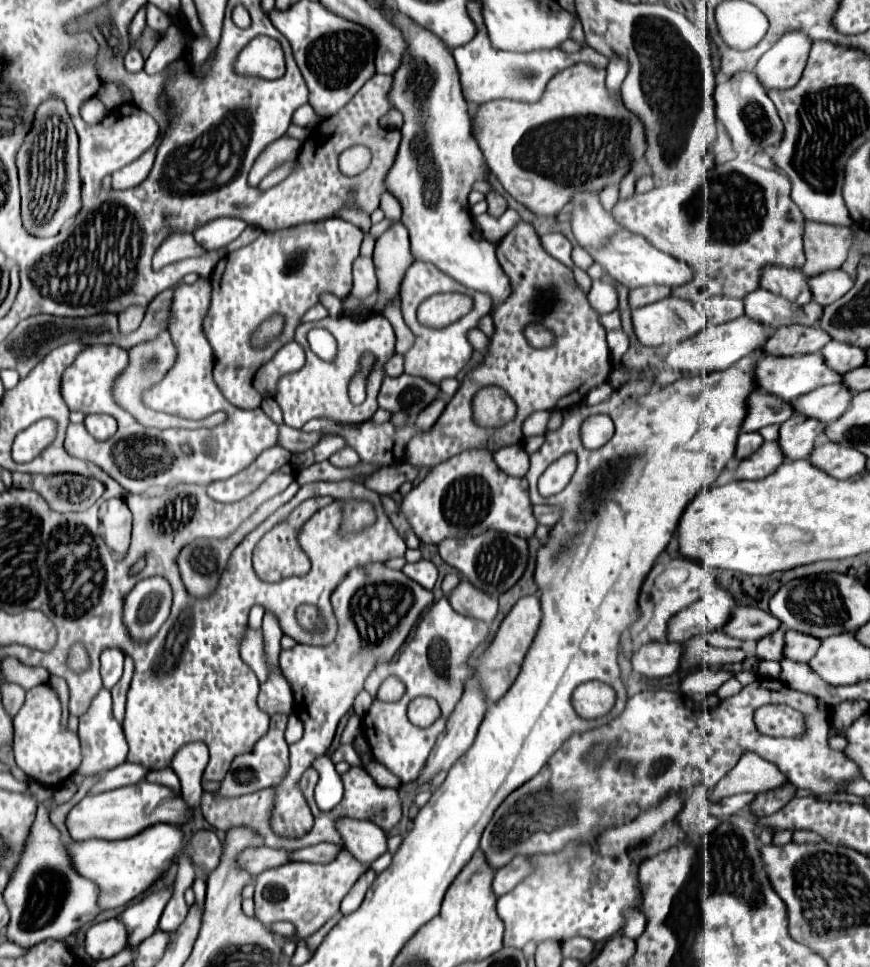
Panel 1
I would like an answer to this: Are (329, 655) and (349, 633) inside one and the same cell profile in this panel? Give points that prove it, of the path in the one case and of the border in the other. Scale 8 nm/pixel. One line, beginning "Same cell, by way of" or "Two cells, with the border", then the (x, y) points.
Same cell, by way of (336, 658)

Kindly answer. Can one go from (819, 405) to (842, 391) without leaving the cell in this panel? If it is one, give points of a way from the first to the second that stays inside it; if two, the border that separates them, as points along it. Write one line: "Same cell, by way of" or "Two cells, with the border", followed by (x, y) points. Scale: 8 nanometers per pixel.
Same cell, by way of (836, 401)

